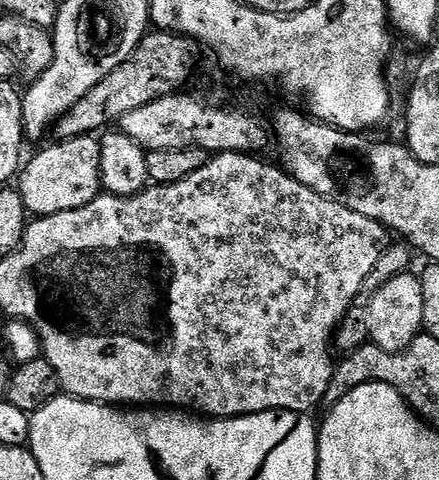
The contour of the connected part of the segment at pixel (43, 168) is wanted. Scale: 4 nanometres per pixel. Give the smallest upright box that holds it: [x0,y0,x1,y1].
[16,134,102,218]

